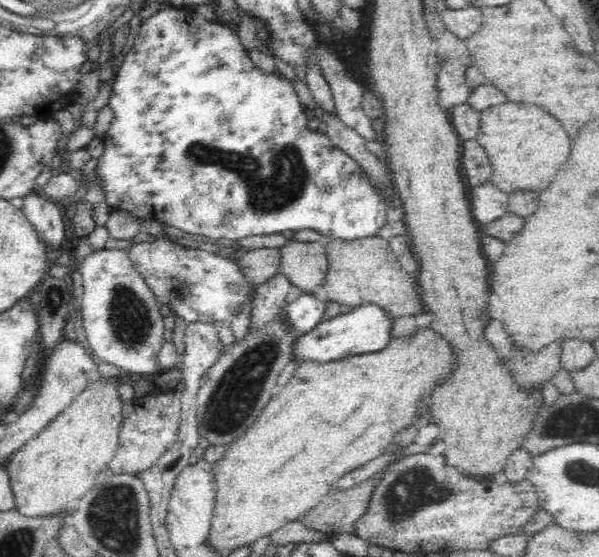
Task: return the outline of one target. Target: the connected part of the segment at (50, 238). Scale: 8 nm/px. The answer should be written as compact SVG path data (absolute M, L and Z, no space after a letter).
M36 191L23 199L21 211L35 229L39 240L58 250L65 239L65 217L57 207L57 201L45 198Z

